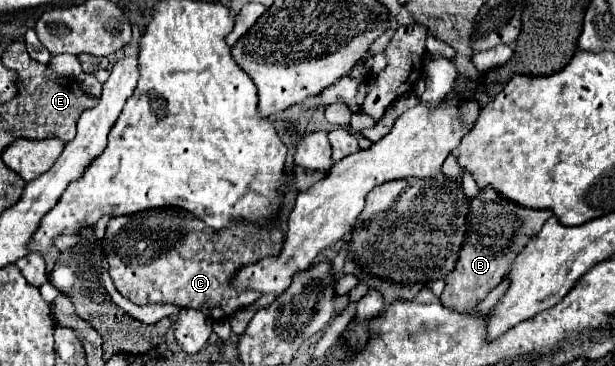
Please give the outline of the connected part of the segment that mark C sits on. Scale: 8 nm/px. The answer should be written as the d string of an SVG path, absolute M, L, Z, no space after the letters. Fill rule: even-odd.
M148 210L130 216L126 226L120 226L118 222L110 222L110 228L106 230L106 248L104 256L108 262L108 272L110 278L116 286L116 290L128 298L130 302L138 306L148 306L148 304L176 304L180 308L194 308L204 312L208 318L216 320L212 312L220 312L224 316L232 316L236 310L246 308L254 304L260 294L256 292L242 292L232 286L232 278L236 272L248 264L256 264L266 256L278 256L282 248L282 238L284 238L284 226L280 222L282 218L276 220L276 226L256 226L256 224L236 224L232 222L228 228L222 232L208 232L204 222L196 220L194 214L190 212L180 212L180 210Z

